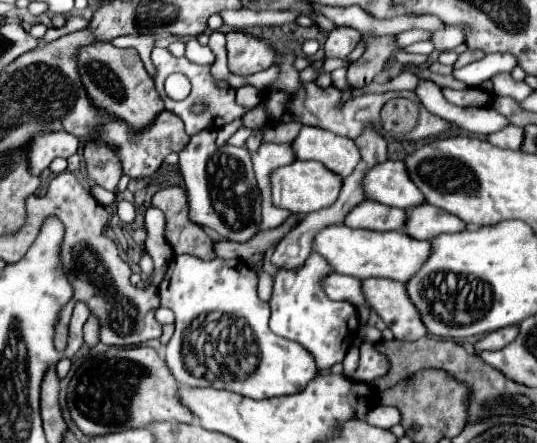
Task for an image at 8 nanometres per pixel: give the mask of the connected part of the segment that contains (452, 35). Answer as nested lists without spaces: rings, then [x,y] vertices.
[[[444,25],[444,29],[432,33],[430,41],[434,43],[436,51],[450,51],[466,43],[466,29],[460,25]]]

